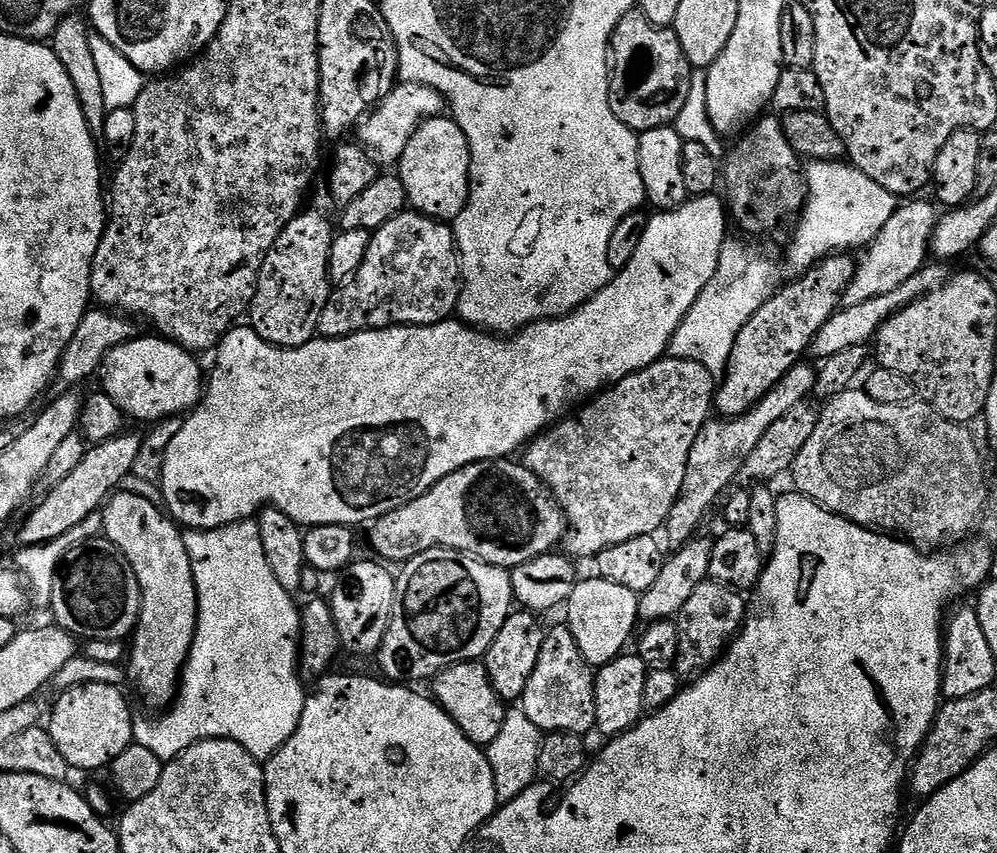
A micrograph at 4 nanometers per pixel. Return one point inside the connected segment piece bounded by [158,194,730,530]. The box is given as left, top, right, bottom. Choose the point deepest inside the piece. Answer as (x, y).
(342, 430)

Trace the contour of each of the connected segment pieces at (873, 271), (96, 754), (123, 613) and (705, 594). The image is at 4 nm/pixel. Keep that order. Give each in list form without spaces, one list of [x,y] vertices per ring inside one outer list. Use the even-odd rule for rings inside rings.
[[[912,198],[901,203],[890,222],[886,222],[872,243],[863,249],[864,257],[859,257],[854,278],[844,291],[843,307],[870,302],[870,298],[878,298],[878,294],[890,294],[890,290],[902,286],[906,278],[914,278],[914,274],[924,267],[929,253],[928,243],[932,240],[932,231],[938,219],[938,208],[935,203],[927,204],[920,199],[924,198]]]
[[[83,684],[77,688],[66,688],[59,693],[56,705],[52,708],[52,717],[46,720],[48,733],[54,738],[54,746],[62,750],[62,758],[66,758],[69,769],[81,768],[84,772],[92,772],[95,768],[107,769],[122,750],[126,750],[134,742],[134,720],[132,724],[132,708],[121,689],[114,684]]]
[[[103,538],[88,540],[70,549],[54,578],[51,612],[59,627],[81,641],[131,637],[140,620],[140,587],[122,550]]]
[[[709,578],[690,594],[686,606],[682,606],[678,617],[680,641],[674,665],[687,678],[695,678],[708,671],[725,652],[730,641],[744,627],[746,600],[737,589],[728,588]]]

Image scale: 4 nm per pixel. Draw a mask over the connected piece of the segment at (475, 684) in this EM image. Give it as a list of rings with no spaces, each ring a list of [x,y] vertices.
[[[480,660],[458,662],[439,672],[431,681],[430,687],[431,695],[441,710],[450,714],[458,730],[462,730],[462,734],[466,734],[470,742],[474,742],[479,748],[487,749],[488,744],[494,742],[494,738],[498,738],[509,709],[506,707],[506,701],[494,690],[490,674],[483,662]]]

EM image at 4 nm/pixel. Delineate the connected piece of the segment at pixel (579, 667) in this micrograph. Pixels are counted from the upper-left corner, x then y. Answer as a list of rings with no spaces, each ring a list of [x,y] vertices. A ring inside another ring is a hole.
[[[566,626],[549,627],[544,633],[542,654],[538,654],[538,666],[534,666],[530,682],[526,682],[522,711],[544,734],[550,732],[585,734],[584,732],[588,731],[591,733],[596,726],[595,681],[593,665],[588,664],[582,650],[578,650],[578,642],[574,642],[572,631]]]

